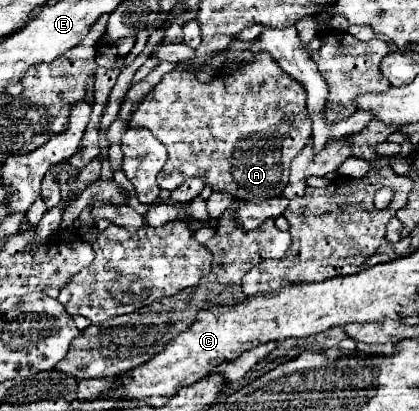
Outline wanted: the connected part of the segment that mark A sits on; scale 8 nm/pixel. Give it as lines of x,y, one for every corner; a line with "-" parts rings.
258,52
252,62
236,72
226,72
224,78
214,76
208,84
198,82
192,72
168,72
140,102
132,114
130,126
148,128
166,146
168,160
164,170
158,174
158,186
162,190
176,190
182,180
202,176
208,184
212,184
212,188
222,184
224,190
236,198
256,204
282,194
290,174
290,162
302,152
312,134
304,86
294,82
294,78
290,78
266,52

